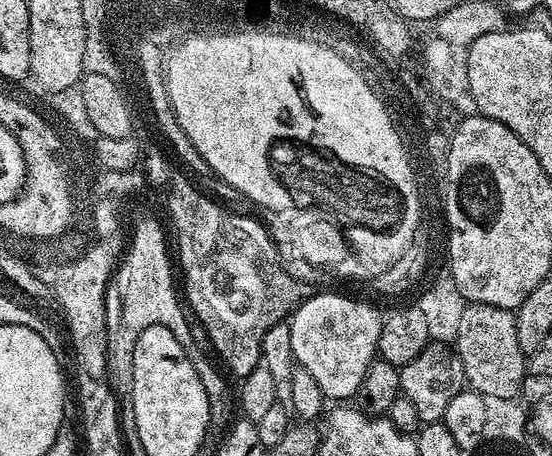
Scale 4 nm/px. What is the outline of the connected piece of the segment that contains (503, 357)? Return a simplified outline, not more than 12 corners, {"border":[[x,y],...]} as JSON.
{"border":[[466,304],[452,345],[469,389],[521,395],[513,310]]}

